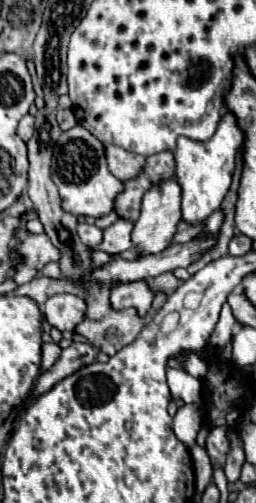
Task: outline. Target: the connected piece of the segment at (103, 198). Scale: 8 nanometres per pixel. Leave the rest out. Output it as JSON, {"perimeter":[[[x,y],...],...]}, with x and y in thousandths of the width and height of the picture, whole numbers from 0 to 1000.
{"perimeter":[[[313,247],[242,262],[242,270],[227,274],[203,322],[203,350],[234,378],[250,417],[297,429],[367,429],[367,433],[414,429],[445,417],[453,394],[484,382],[477,358],[445,354],[445,346],[430,346],[422,338],[406,282],[383,278],[359,262],[344,262]]]}

